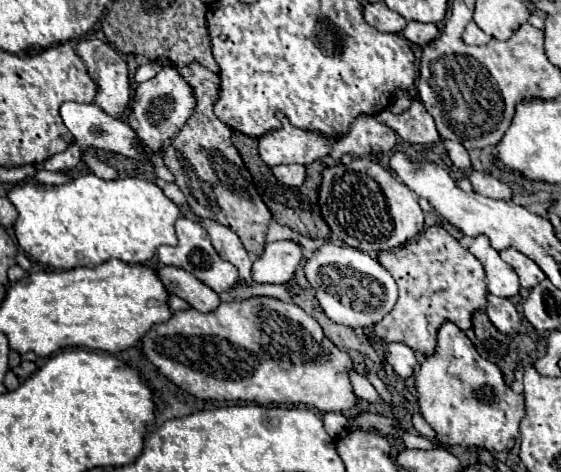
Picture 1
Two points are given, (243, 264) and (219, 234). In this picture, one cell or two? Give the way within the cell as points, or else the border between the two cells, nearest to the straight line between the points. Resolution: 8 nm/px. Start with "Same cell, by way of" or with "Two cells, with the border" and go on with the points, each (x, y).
Same cell, by way of (226, 242)

